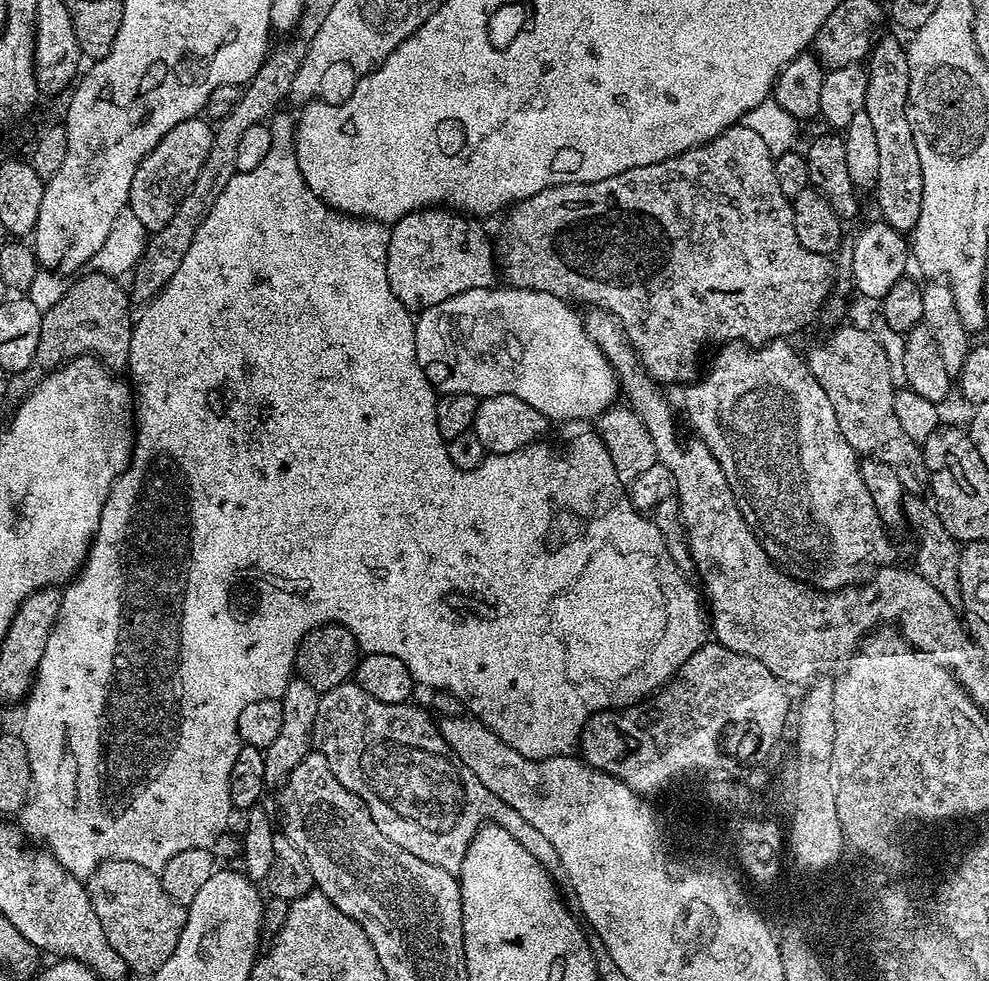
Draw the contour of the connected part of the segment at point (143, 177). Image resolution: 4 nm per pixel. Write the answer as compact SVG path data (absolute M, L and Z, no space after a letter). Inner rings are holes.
M193 118L186 122L178 122L170 134L138 162L138 170L134 170L134 178L130 178L130 194L127 211L132 212L148 234L162 230L166 222L173 217L178 204L190 191L192 183L198 176L202 164L206 161L213 136L213 125L204 118Z

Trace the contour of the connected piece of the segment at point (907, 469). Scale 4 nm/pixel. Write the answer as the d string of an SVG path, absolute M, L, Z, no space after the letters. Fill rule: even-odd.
M840 328L832 332L821 344L813 346L806 352L810 374L826 390L826 398L830 398L830 406L834 406L834 414L838 418L838 430L842 430L842 438L850 442L850 446L861 457L878 462L886 462L894 474L902 482L905 493L916 494L920 487L929 483L928 467L924 465L924 454L921 445L915 444L898 426L898 418L894 415L894 394L896 389L890 382L889 367L886 360L886 351L876 341L871 331L863 332L860 328Z

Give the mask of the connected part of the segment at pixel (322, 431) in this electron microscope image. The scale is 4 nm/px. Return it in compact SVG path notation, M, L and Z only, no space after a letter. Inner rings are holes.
M280 110L280 111L277 111L277 112L276 112L276 113L275 113L275 115L273 115L273 116L272 116L272 117L271 117L271 120L270 120L270 127L271 127L271 129L272 129L272 145L271 145L271 146L270 146L270 154L266 154L266 158L265 158L265 160L264 160L264 161L263 161L263 162L262 162L262 166L254 166L254 170L250 170L250 171L249 171L249 172L237 172L237 174L236 174L236 176L234 176L234 177L232 177L232 178L230 178L230 182L228 182L228 183L227 183L227 185L226 185L226 188L225 188L225 190L223 190L223 192L222 192L222 194L219 194L219 195L218 195L218 200L217 200L217 201L216 201L216 202L214 202L214 206L212 206L212 208L211 208L211 209L210 209L210 212L209 212L209 214L207 214L207 216L206 216L206 218L205 218L205 220L204 220L204 221L203 221L203 222L202 222L202 224L201 224L201 225L200 225L200 226L198 226L198 228L197 228L197 232L196 232L196 233L195 233L195 234L194 234L194 238L193 238L193 241L192 241L192 243L191 243L191 244L190 244L190 248L189 248L189 250L188 250L188 251L186 251L186 256L185 256L185 258L183 258L183 259L182 259L182 264L181 264L181 266L179 266L179 267L178 267L178 270L176 270L176 271L175 271L175 273L174 273L174 276L173 276L173 277L172 277L172 278L170 278L170 280L169 280L169 281L168 281L168 282L166 282L166 284L165 284L165 286L164 286L164 288L163 288L163 289L161 289L161 291L160 291L160 292L159 292L159 293L157 293L157 295L156 295L156 296L155 296L155 297L153 297L153 299L152 299L152 300L151 300L151 301L150 301L150 303L149 303L149 304L148 304L148 305L147 305L147 307L145 307L145 308L144 308L144 309L143 309L143 310L145 310L145 312L144 312L144 313L142 313L142 314L141 314L141 316L138 316L138 319L137 319L137 320L136 320L136 321L135 321L135 323L133 323L133 326L132 326L132 337L131 337L131 338L130 338L130 354L129 354L129 355L128 355L128 366L127 366L127 369L126 369L126 372L127 372L127 375L129 375L129 374L130 374L130 375L132 375L132 380L133 380L133 381L132 381L132 380L131 380L131 383L132 383L132 384L133 384L133 385L134 385L134 443L133 443L133 446L132 446L132 463L131 463L131 464L129 464L129 465L128 465L128 469L126 469L126 471L124 471L124 472L123 472L123 474L121 474L121 475L120 475L120 477L118 477L118 479L117 479L117 480L116 480L116 481L115 481L115 482L114 482L114 486L113 486L113 487L112 487L112 489L111 489L111 490L110 490L110 494L109 494L109 495L108 495L108 497L107 497L107 498L106 498L106 502L105 502L105 503L104 503L104 505L103 505L103 506L102 506L102 518L101 518L101 519L100 519L100 521L99 521L99 522L98 522L98 530L97 530L97 531L96 531L96 535L95 535L95 536L93 536L93 538L92 538L92 548L91 548L91 550L90 550L90 551L88 551L88 559L87 559L87 560L85 560L85 561L84 561L84 566L83 566L83 568L81 568L81 569L80 569L80 571L79 571L79 573L78 573L78 575L77 575L77 576L76 576L76 577L75 577L75 579L73 579L73 580L72 580L72 581L71 581L71 583L69 583L69 584L68 584L68 585L67 585L67 587L65 587L65 588L64 588L64 589L63 589L63 592L62 592L62 606L61 606L61 607L60 607L60 609L59 609L59 610L58 610L58 618L57 618L57 619L56 619L56 625L55 625L55 626L54 626L54 630L53 630L53 631L52 631L52 633L51 633L51 634L50 634L50 642L46 642L46 654L42 654L42 662L41 662L41 663L40 663L40 665L39 665L39 666L38 666L38 670L37 670L37 671L36 671L36 680L35 680L35 681L34 681L34 682L33 682L33 683L32 683L32 690L31 690L31 692L29 692L29 693L28 693L28 695L27 695L27 697L26 697L26 699L25 699L25 700L24 700L24 701L23 701L23 704L22 704L22 709L23 709L23 708L24 708L24 729L19 729L19 732L18 732L18 735L20 735L20 737L22 737L22 738L23 738L23 740L24 740L24 745L25 745L25 746L26 746L26 750L27 750L27 751L28 751L28 757L29 757L29 758L30 758L30 770L31 770L31 771L32 771L32 794L31 794L31 796L29 796L29 797L28 797L28 803L27 803L27 804L25 804L25 805L24 805L24 807L23 807L23 808L21 808L21 809L20 809L20 811L19 811L19 813L18 813L18 824L19 824L19 827L20 827L20 828L21 828L21 829L22 829L22 831L23 831L23 833L24 833L24 835L25 835L25 837L28 837L28 838L31 838L31 839L32 839L32 840L33 840L33 841L36 841L36 842L43 842L43 843L44 843L44 844L45 844L45 845L46 845L46 848L47 848L47 851L49 851L49 852L51 852L51 854L52 854L52 856L53 856L53 858L54 858L54 859L55 859L55 860L56 860L56 861L57 861L57 862L58 862L58 863L59 863L59 864L61 864L61 866L63 866L63 867L64 867L64 868L65 868L65 869L66 869L66 870L67 870L67 872L72 872L72 873L74 873L74 875L76 875L76 876L79 876L79 877L81 877L81 878L86 878L86 877L87 877L87 876L89 876L89 875L90 875L90 874L91 874L91 872L92 872L92 871L93 871L93 870L95 870L95 869L96 869L96 867L97 867L97 866L98 866L98 865L100 865L100 864L101 864L101 863L102 863L102 862L106 862L106 861L107 861L107 860L125 860L125 861L126 861L126 862L138 862L138 866L146 866L146 867L147 867L147 868L151 868L151 869L153 869L153 870L159 870L159 869L162 869L162 868L164 868L164 867L165 867L165 866L166 866L166 862L170 862L170 858L174 858L174 854L178 854L178 850L194 850L194 849L195 849L195 848L212 848L212 847L213 847L213 845L215 845L215 843L214 843L214 842L215 842L215 840L216 840L216 839L218 839L218 838L219 838L219 836L220 836L220 835L222 835L222 834L223 834L223 832L224 832L224 831L226 831L226 830L227 830L227 828L228 828L228 819L230 819L230 818L231 818L231 816L232 816L232 815L234 815L234 809L233 809L233 806L232 806L232 803L231 803L231 802L230 802L230 770L234 770L234 758L238 758L238 754L239 754L239 753L240 753L240 750L241 750L241 747L242 747L242 741L241 741L241 739L240 739L240 731L239 731L239 730L238 730L238 718L239 718L239 717L240 717L240 715L241 715L241 714L242 714L242 710L246 710L246 706L250 706L250 702L258 702L258 701L259 701L259 700L280 700L280 699L281 699L281 697L283 697L283 694L284 694L284 691L285 691L285 690L286 690L286 686L287 686L287 685L288 685L288 682L289 682L289 680L291 680L291 679L293 679L293 676L294 676L294 665L295 665L295 663L296 663L296 651L297 651L297 650L298 650L298 646L299 646L299 645L300 645L300 643L301 643L301 642L302 642L302 638L303 638L303 637L304 637L304 636L305 636L305 634L307 634L307 632L308 632L308 631L310 631L310 630L311 630L311 628L317 628L317 627L318 627L318 625L319 625L319 624L341 624L341 625L342 625L342 626L346 626L346 630L350 630L350 631L351 631L351 632L352 632L352 633L353 633L353 634L354 634L354 638L355 638L355 639L356 639L356 641L357 641L357 642L359 642L359 643L360 643L360 650L361 650L361 653L364 653L364 654L367 654L367 653L369 653L369 652L373 652L373 653L374 653L374 654L390 654L390 655L393 655L393 656L394 656L394 657L395 657L395 658L398 658L398 659L399 659L399 661L401 661L401 662L402 662L402 663L403 663L403 665L405 665L405 666L406 666L406 667L407 667L407 669L408 669L408 670L410 670L410 674L411 674L411 675L412 675L412 676L413 676L413 678L414 678L414 680L415 680L415 683L416 683L416 684L417 684L417 685L420 685L420 686L422 686L422 684L425 684L425 686L426 686L426 687L428 687L428 688L445 688L445 690L446 690L446 691L448 691L448 692L449 692L449 694L450 694L450 695L452 695L452 696L457 696L457 698L458 698L458 699L460 699L460 700L461 700L461 702L462 702L462 703L464 703L464 704L465 704L465 706L466 706L466 707L468 707L468 708L469 708L469 710L468 710L468 709L467 709L467 711L468 711L468 712L469 712L469 713L471 713L471 715L472 715L472 716L473 716L473 717L475 717L475 719L477 719L477 720L481 720L481 721L482 721L482 722L483 722L483 723L484 723L484 724L485 724L485 726L486 726L486 727L488 727L488 728L489 728L489 729L490 729L490 731L492 731L492 732L493 732L493 733L494 733L494 734L498 734L498 738L502 738L502 742L506 742L506 743L507 743L507 744L508 744L508 745L509 745L509 746L511 746L511 748L513 748L513 749L514 749L514 750L518 750L518 754L522 754L522 755L523 755L523 756L525 756L525 757L526 757L526 758L530 758L530 759L531 759L531 760L549 760L549 759L550 759L550 758L554 758L554 757L555 757L555 756L566 756L566 755L569 755L569 753L571 753L571 752L572 752L572 751L573 751L573 749L575 749L575 748L576 748L576 747L577 747L577 745L579 745L579 742L580 742L580 735L582 735L582 733L584 733L584 728L585 728L585 727L586 727L586 725L588 725L588 721L589 721L589 720L591 720L591 719L592 719L592 717L593 717L593 716L595 716L595 715L597 715L597 714L599 714L599 713L601 713L601 712L606 712L606 711L609 711L609 710L623 710L623 709L626 709L626 708L631 708L631 707L633 707L633 706L636 706L636 705L639 705L639 704L640 704L640 703L641 703L641 702L644 702L644 701L647 701L647 700L648 700L648 699L649 699L649 697L651 697L651 696L652 696L652 695L653 695L653 693L655 693L655 692L656 692L656 691L657 691L657 690L660 690L660 689L663 689L663 687L664 687L664 685L665 685L665 684L667 684L667 683L668 683L668 681L669 681L669 680L671 680L671 679L672 679L672 677L673 677L673 676L675 676L675 675L676 675L676 671L678 671L678 670L679 670L679 669L680 669L680 667L681 667L681 666L682 666L682 665L683 665L683 664L684 664L684 663L685 663L685 662L686 662L686 660L687 660L687 659L688 659L688 658L690 658L690 654L694 654L694 650L698 650L698 649L699 649L699 648L701 648L701 646L703 646L703 645L704 645L704 644L705 644L705 643L706 643L706 636L704 636L704 628L705 628L705 632L706 632L706 612L705 612L705 609L704 609L704 608L703 608L703 607L702 607L702 600L701 600L701 597L700 597L700 596L699 596L699 595L698 595L698 592L697 592L697 596L698 596L698 597L696 597L696 592L695 592L695 590L694 590L694 589L692 589L692 588L691 588L691 586L690 586L690 585L688 585L688 579L689 579L689 577L688 577L688 576L687 576L687 575L685 575L685 573L683 573L683 572L681 572L681 571L680 571L680 569L679 569L679 568L677 568L677 567L676 567L676 563L675 563L675 562L674 562L674 558L670 558L670 550L666 550L666 542L665 542L665 541L664 541L664 535L662 535L662 533L661 533L661 532L660 532L660 531L659 531L659 530L658 530L658 526L657 526L657 525L656 525L656 524L655 524L655 523L654 523L654 521L652 521L652 519L651 519L651 518L649 518L649 517L648 517L648 516L647 516L647 515L644 515L644 514L641 514L641 513L638 513L638 512L636 512L636 511L635 511L635 509L633 509L633 508L632 508L632 506L631 506L631 498L630 498L630 496L629 496L629 489L628 489L628 488L627 488L627 487L626 487L626 485L624 485L624 484L623 484L623 483L622 483L622 482L621 482L621 481L620 481L620 480L619 480L619 478L618 478L618 473L617 473L617 471L616 471L616 469L615 469L615 468L614 468L614 462L612 462L612 461L611 461L611 458L610 458L610 451L609 451L609 450L607 450L607 448L606 448L606 446L605 446L605 445L604 445L604 444L603 444L603 438L601 438L601 436L600 436L600 435L597 435L597 434L593 434L593 433L592 433L592 432L591 432L591 434L590 434L590 433L588 433L588 432L584 432L584 433L582 433L582 434L581 434L581 436L576 436L576 437L574 437L574 438L573 438L573 440L572 440L572 441L570 441L570 442L569 442L569 444L568 444L568 445L566 445L566 446L565 446L565 448L564 448L564 449L562 449L562 450L561 450L561 452L559 452L559 450L558 450L558 449L556 449L556 448L551 448L551 446L550 446L550 445L548 445L548 444L544 444L544 443L545 443L545 442L537 442L537 443L535 443L535 444L527 444L527 446L526 446L526 447L525 447L525 448L519 448L519 449L518 449L518 450L514 450L514 451L513 451L513 452L511 452L511 453L510 453L510 454L506 454L506 455L505 455L505 456L494 456L494 455L491 455L491 454L488 454L488 455L485 455L485 457L484 457L484 461L483 461L483 462L481 462L481 463L480 463L480 467L479 467L479 468L457 468L457 466L456 466L456 463L454 463L454 461L452 461L452 459L451 459L451 458L450 458L450 454L449 454L449 453L448 453L448 446L447 446L447 443L446 443L446 442L445 442L445 440L444 440L444 439L443 439L443 438L442 438L442 434L438 434L438 418L437 418L437 417L436 417L436 401L437 401L437 399L438 399L438 392L437 392L437 389L436 389L436 388L435 388L435 387L434 387L434 386L433 386L433 385L432 385L432 383L430 383L430 381L428 381L428 379L427 379L427 378L426 378L426 374L425 374L425 373L424 373L424 371L423 371L423 370L422 370L422 366L418 366L418 362L417 362L417 361L416 361L416 326L415 326L415 323L414 323L414 316L413 316L413 313L412 313L412 312L411 312L411 311L409 311L409 309L407 309L407 308L404 308L404 307L403 307L403 306L402 306L402 302L398 302L398 298L394 298L394 290L390 290L390 282L389 282L389 281L388 281L388 279L387 279L387 278L386 278L386 254L387 254L387 253L388 253L388 243L386 243L386 242L385 242L385 241L384 241L384 235L386 235L386 233L387 233L387 232L389 232L389 231L390 231L390 228L389 228L389 225L388 225L388 224L387 224L387 223L384 223L384 222L381 222L381 221L378 221L378 220L365 220L365 219L363 219L363 218L361 218L361 217L359 217L359 216L349 216L349 215L347 215L347 214L345 214L345 213L342 213L342 212L338 212L338 211L336 211L336 209L334 209L334 208L331 208L331 206L329 206L329 204L327 204L327 203L326 203L326 202L322 202L322 198L318 198L318 194L314 194L314 190L310 190L310 186L306 186L306 182L305 182L305 181L304 181L304 179L303 179L303 178L302 178L302 170L298 170L298 158L297 158L297 157L296 157L296 120L295 120L295 119L293 119L293 117L291 117L291 118L290 118L290 117L288 117L288 116L287 116L287 114L286 114L286 113L284 113L284 110Z

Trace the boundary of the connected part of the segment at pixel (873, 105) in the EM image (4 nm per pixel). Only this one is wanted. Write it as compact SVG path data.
M881 35L872 45L866 57L868 69L868 85L866 86L866 102L864 112L870 114L870 122L874 125L874 135L878 141L878 178L874 195L880 207L879 219L894 230L905 234L911 233L922 207L922 167L918 160L917 147L914 146L914 135L910 132L909 119L906 118L907 91L910 87L910 66L908 53L903 43L899 44L892 36Z

